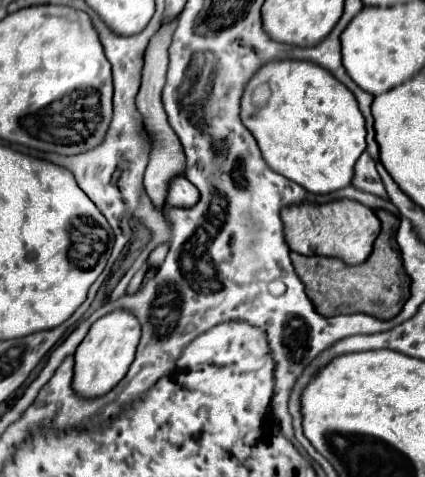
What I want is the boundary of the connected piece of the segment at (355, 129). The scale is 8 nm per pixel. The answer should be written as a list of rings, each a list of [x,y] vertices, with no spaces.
[[[274,59],[264,63],[244,87],[240,119],[258,141],[268,167],[312,193],[332,193],[350,185],[354,161],[366,149],[366,127],[356,97],[336,77],[332,77],[330,71],[310,61]]]

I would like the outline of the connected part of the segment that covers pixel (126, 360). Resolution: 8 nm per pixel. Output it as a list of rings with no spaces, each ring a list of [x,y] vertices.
[[[114,309],[108,315],[94,321],[74,355],[74,391],[84,397],[100,397],[108,393],[126,375],[130,363],[134,361],[140,333],[140,321],[130,309]]]

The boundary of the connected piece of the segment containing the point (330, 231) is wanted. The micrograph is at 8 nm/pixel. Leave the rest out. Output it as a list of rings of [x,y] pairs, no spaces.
[[[338,199],[324,205],[308,203],[284,207],[280,213],[284,223],[286,243],[292,251],[302,255],[326,255],[326,257],[340,257],[348,265],[358,265],[368,259],[372,253],[374,239],[380,233],[380,219],[372,209],[366,205],[352,201],[352,199]]]

